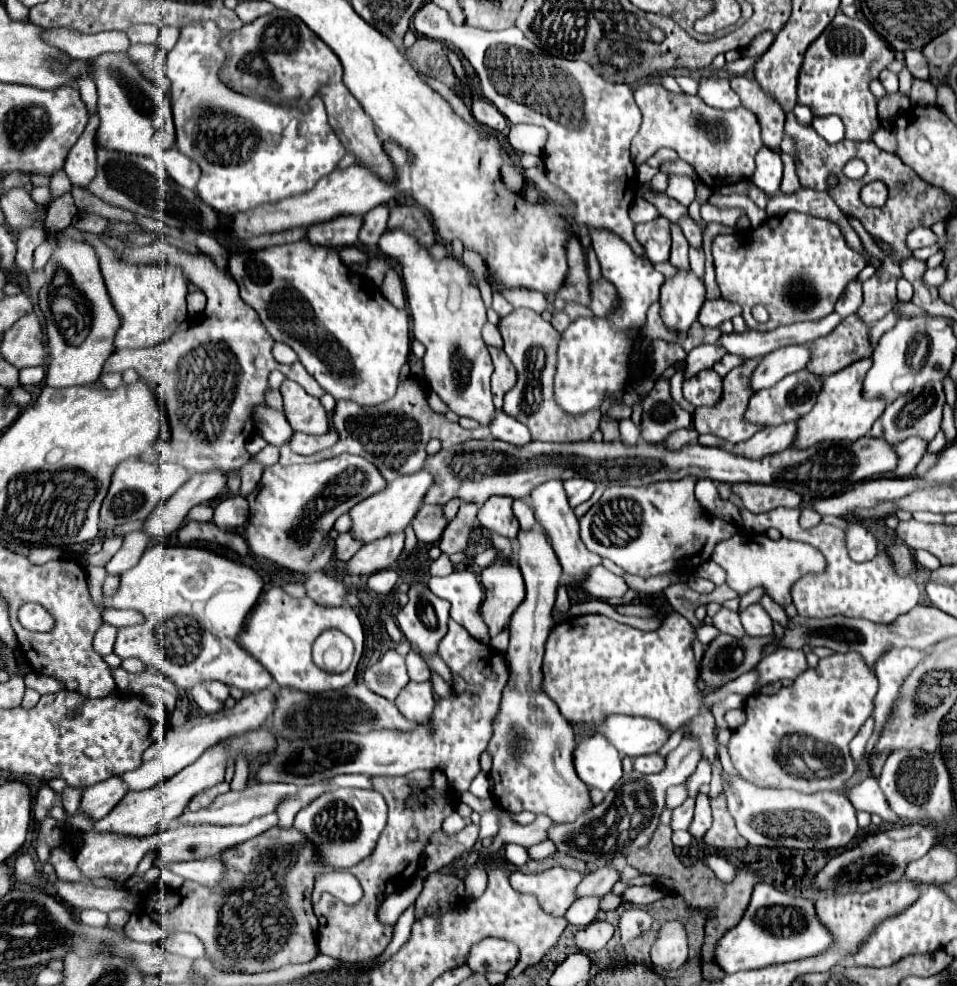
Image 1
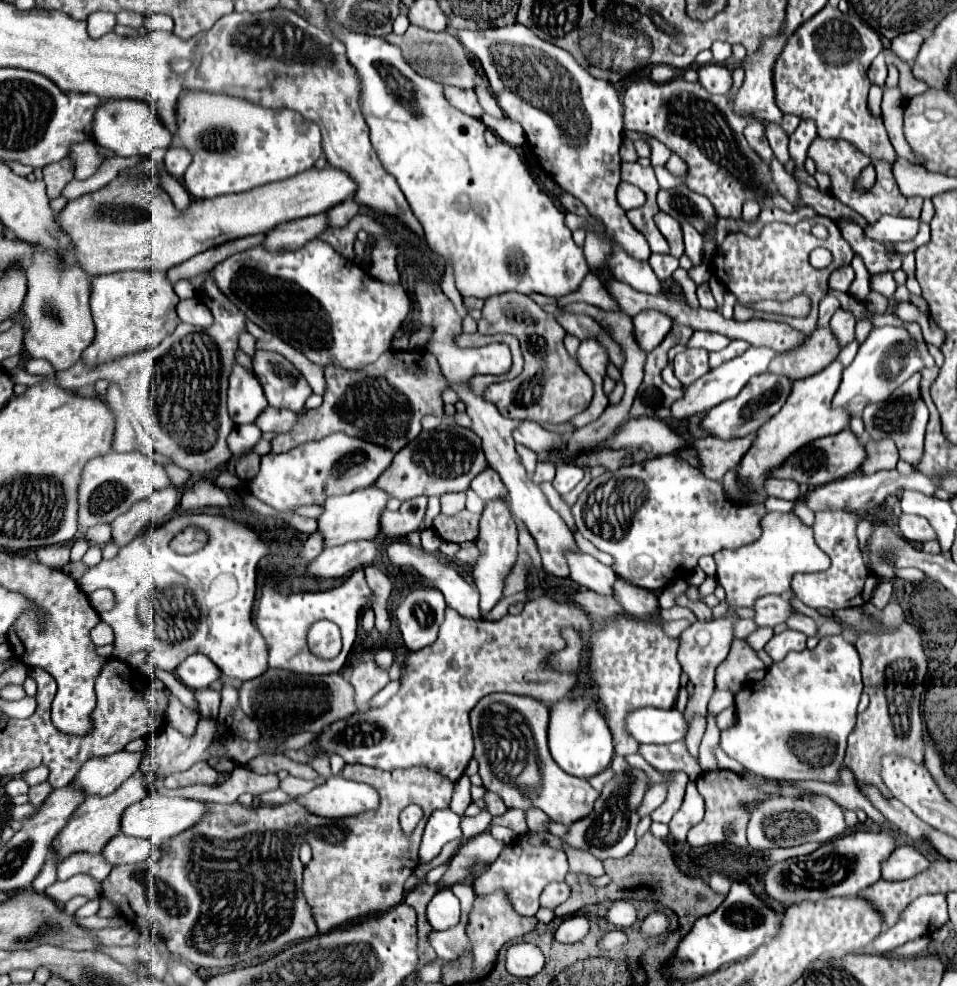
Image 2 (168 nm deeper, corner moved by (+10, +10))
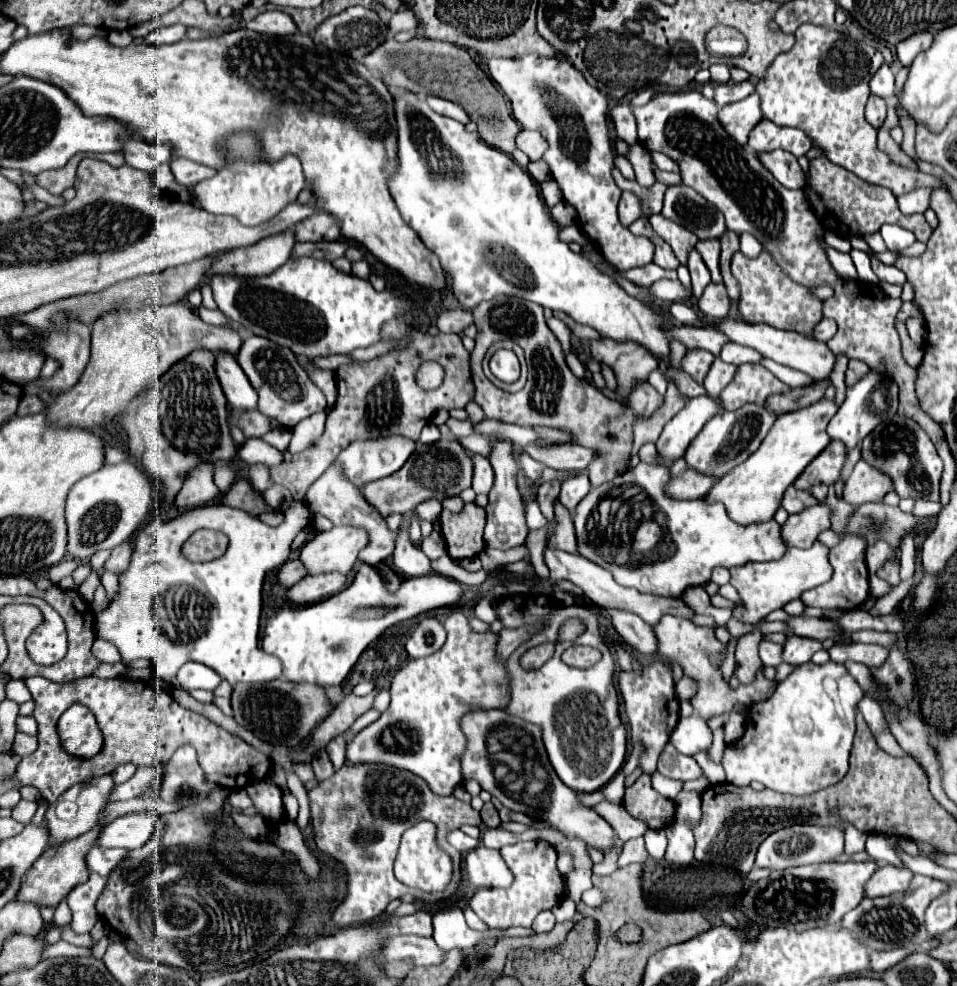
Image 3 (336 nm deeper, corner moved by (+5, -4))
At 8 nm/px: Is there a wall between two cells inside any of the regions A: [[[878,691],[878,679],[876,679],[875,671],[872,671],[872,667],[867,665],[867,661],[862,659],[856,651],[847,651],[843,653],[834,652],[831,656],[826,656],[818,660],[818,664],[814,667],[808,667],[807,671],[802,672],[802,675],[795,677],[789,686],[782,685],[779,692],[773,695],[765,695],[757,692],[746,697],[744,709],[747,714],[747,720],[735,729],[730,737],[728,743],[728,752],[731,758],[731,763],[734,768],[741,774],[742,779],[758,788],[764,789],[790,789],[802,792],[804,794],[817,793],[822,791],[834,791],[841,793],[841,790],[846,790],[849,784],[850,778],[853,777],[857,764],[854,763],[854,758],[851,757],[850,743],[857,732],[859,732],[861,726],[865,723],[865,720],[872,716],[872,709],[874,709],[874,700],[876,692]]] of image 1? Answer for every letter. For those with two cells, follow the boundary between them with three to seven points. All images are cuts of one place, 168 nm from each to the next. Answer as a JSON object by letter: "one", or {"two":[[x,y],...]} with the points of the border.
{"A":"one"}

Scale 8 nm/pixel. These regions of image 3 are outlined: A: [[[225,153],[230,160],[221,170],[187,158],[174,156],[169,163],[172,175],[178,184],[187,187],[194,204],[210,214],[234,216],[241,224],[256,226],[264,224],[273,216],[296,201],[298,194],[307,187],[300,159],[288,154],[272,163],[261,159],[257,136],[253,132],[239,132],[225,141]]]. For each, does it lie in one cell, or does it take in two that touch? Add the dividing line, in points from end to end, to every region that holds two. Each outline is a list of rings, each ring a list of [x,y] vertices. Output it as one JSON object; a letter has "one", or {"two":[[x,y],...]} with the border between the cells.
{"A":{"two":[[217,171],[213,176],[196,183],[190,190]]}}

